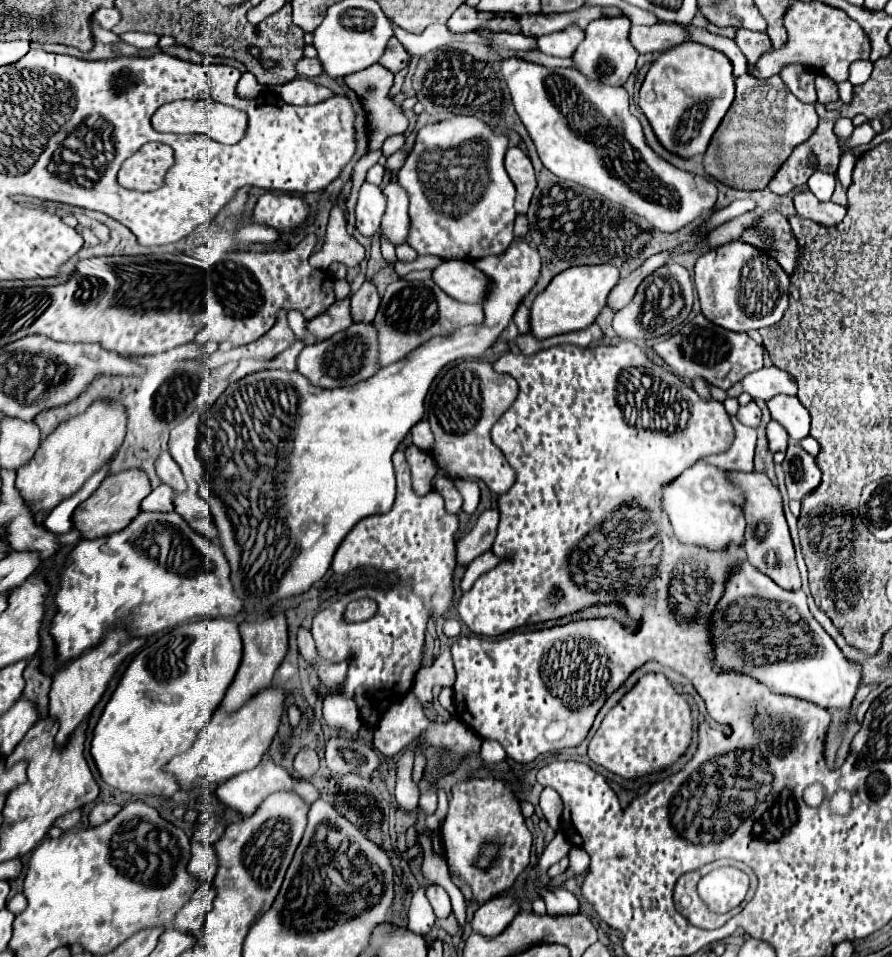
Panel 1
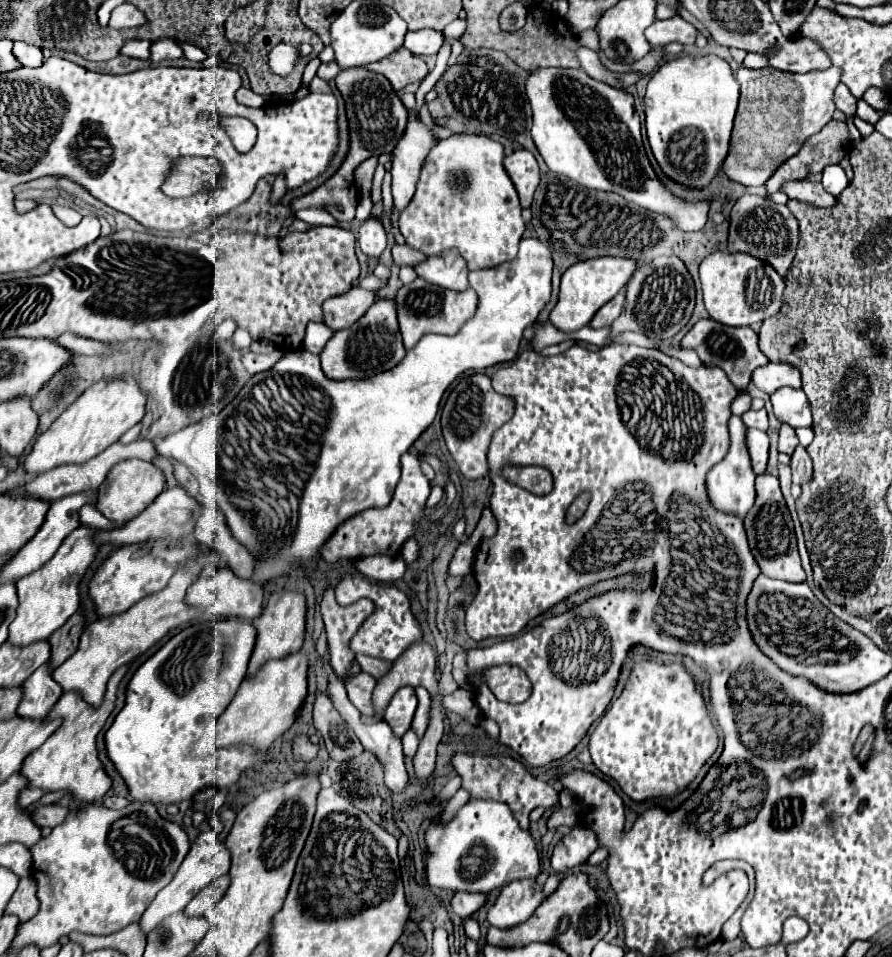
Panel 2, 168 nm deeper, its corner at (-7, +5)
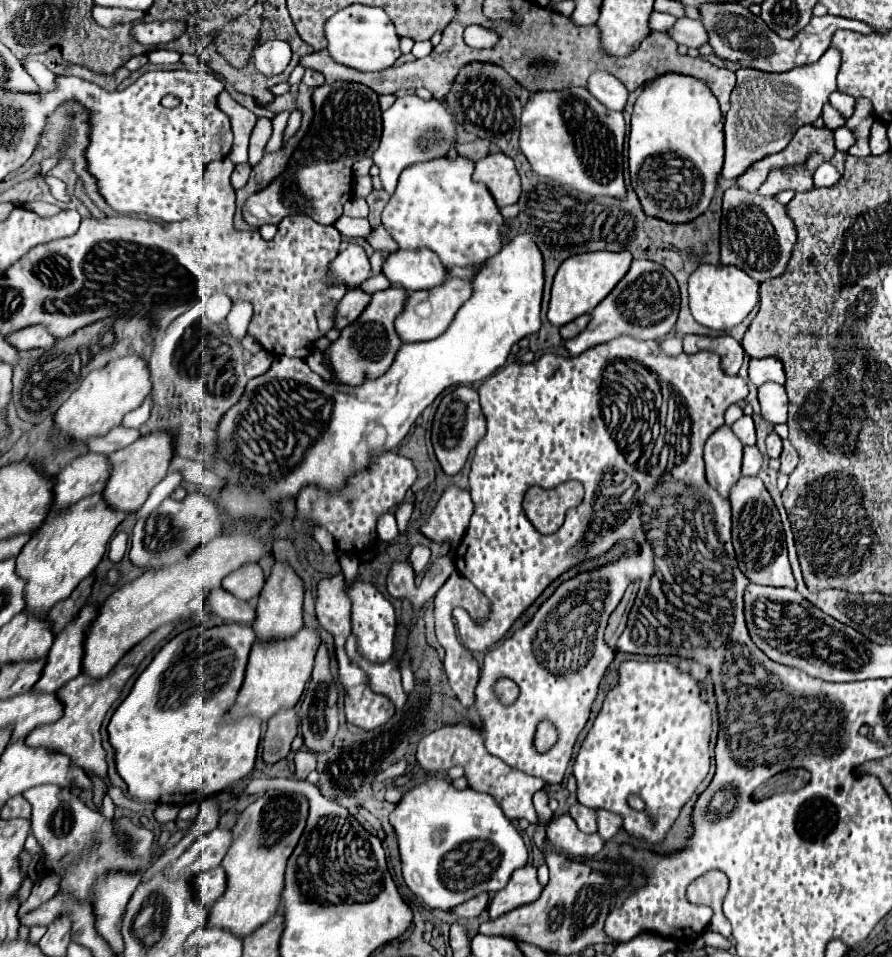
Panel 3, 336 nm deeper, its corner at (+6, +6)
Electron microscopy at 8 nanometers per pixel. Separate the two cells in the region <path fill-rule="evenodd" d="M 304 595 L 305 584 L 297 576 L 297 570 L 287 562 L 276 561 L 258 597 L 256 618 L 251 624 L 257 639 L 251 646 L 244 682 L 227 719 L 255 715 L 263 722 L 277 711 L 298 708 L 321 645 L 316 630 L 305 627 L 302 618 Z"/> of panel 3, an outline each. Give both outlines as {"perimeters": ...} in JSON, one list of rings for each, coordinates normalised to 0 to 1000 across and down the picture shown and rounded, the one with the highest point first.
{"perimeters":[[[[309,586],[305,591],[303,602],[297,604],[287,634],[287,646],[281,652],[288,668],[300,669],[304,667],[326,667],[342,655],[340,649],[340,625],[342,610],[333,602],[333,596],[322,587]]],[[[339,655],[326,667],[287,668],[280,678],[274,713],[254,751],[286,747],[295,754],[300,753],[311,743],[334,740],[334,734],[350,705],[359,674],[359,665],[346,655]]]]}

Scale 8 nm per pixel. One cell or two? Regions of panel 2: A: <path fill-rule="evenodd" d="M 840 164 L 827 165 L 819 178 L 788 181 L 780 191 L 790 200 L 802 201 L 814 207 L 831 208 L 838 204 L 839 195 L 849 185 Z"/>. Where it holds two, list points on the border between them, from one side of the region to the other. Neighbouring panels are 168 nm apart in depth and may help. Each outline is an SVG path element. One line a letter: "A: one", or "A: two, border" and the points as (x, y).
A: two, border (819, 178), (822, 186), (837, 198)

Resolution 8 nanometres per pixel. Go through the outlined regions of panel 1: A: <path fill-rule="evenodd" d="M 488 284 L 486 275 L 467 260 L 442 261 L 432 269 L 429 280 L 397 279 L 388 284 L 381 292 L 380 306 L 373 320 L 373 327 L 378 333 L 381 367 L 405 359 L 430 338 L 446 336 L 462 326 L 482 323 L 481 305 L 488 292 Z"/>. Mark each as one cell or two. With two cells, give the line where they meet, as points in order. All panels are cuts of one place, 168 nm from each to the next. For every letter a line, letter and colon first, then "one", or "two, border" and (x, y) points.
A: two, border (431, 278), (441, 289), (455, 299), (480, 305)

